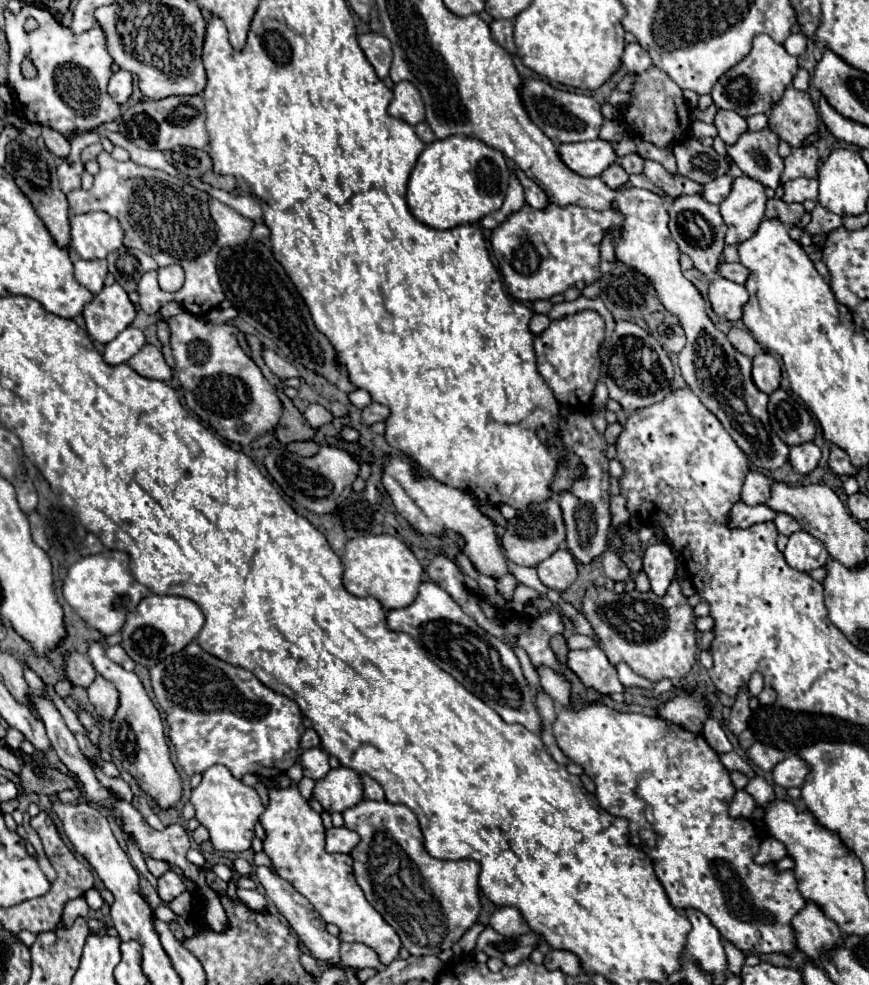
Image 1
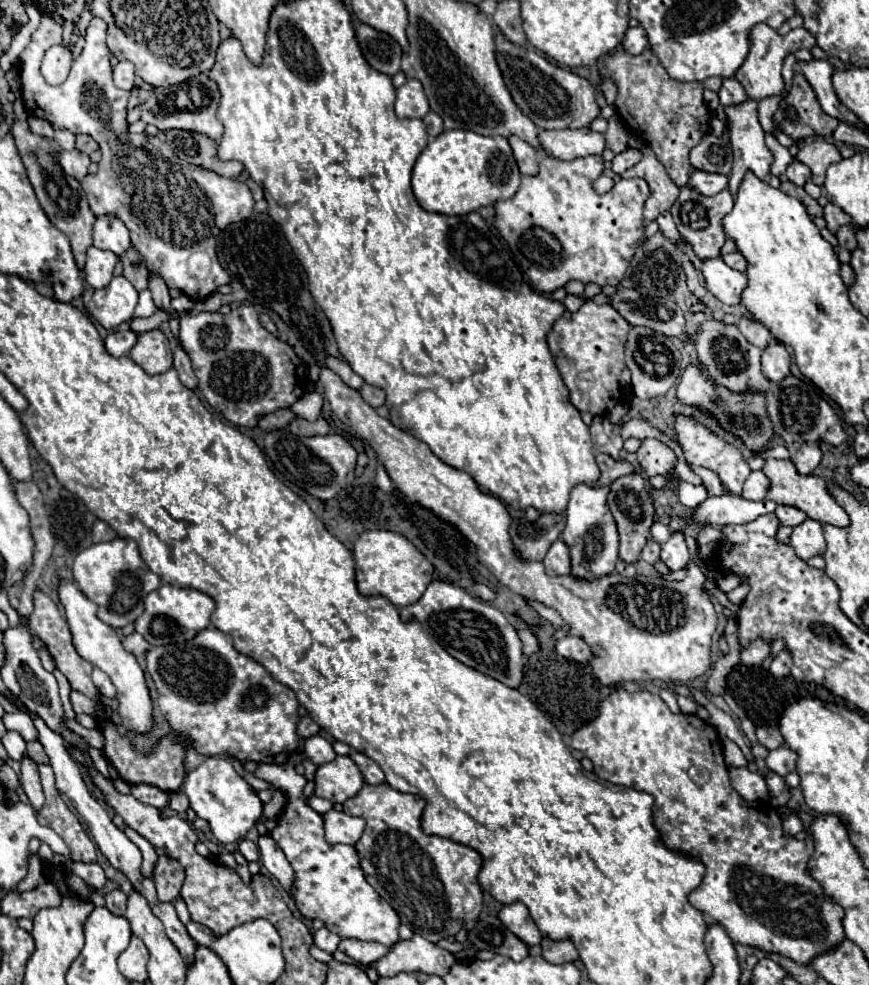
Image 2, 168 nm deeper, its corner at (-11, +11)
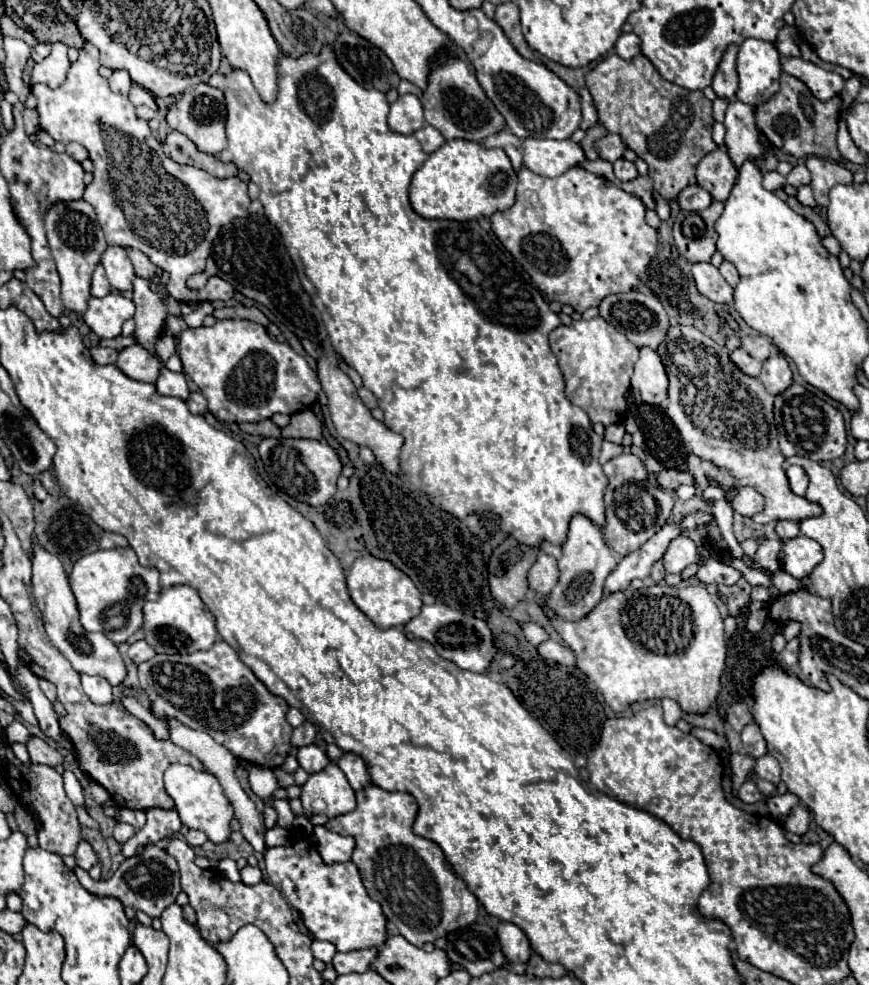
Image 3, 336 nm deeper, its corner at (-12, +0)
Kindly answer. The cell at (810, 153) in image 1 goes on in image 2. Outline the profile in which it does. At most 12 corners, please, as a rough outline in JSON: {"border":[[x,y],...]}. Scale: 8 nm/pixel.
{"border":[[815,139],[795,155],[823,185],[831,163],[841,161],[835,145]]}

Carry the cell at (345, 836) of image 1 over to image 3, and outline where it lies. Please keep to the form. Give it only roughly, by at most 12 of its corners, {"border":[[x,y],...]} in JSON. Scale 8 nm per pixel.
{"border":[[314,826],[312,840],[326,864],[348,862],[354,840]]}

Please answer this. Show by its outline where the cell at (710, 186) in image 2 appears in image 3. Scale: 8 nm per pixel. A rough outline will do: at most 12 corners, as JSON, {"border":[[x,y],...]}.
{"border":[[700,186],[684,188],[676,200],[688,212],[702,212],[712,204]]}

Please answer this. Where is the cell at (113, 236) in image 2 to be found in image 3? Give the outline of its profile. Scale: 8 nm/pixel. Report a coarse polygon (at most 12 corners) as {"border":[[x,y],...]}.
{"border":[[108,246],[102,266],[114,290],[130,292],[136,278],[124,248]]}

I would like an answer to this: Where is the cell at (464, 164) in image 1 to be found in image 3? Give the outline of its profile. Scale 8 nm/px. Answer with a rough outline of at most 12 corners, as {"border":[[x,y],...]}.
{"border":[[448,140],[410,184],[422,218],[508,210],[516,174],[502,148]]}

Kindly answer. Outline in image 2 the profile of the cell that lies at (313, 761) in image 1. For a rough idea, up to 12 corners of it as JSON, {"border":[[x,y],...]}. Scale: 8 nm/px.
{"border":[[321,735],[305,739],[303,753],[315,765],[337,757]]}

